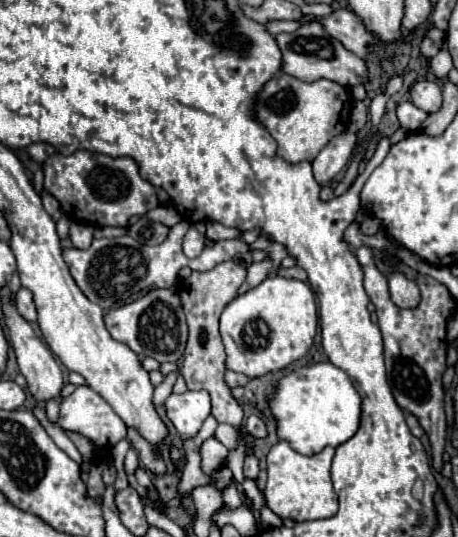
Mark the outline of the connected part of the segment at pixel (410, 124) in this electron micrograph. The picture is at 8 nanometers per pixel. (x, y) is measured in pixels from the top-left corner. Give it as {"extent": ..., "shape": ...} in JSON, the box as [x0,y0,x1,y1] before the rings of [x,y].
{"extent":[397,101,427,131],"shape":[[[405,101],[405,103],[397,105],[397,119],[403,129],[417,131],[421,127],[421,123],[427,119],[427,113],[421,111],[419,107],[415,107],[411,101]]]}

